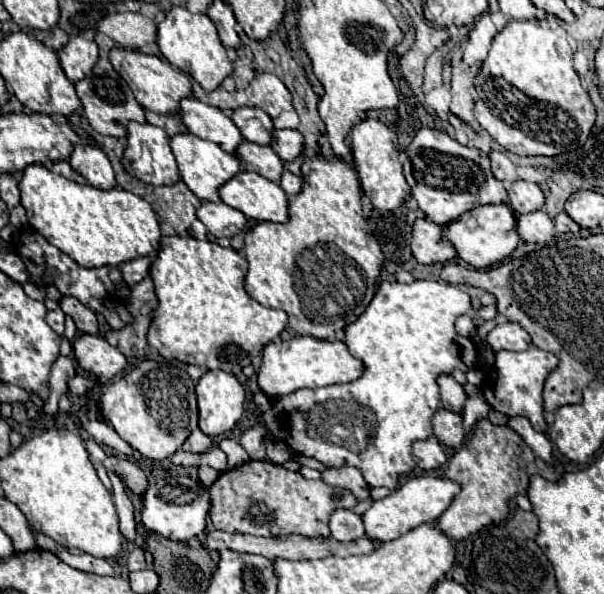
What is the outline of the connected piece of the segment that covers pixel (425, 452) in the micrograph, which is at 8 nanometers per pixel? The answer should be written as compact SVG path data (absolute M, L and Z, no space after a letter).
M424 439L424 441L416 441L412 445L412 453L416 459L416 465L424 471L432 471L432 469L440 469L446 463L446 453L442 449L442 445L436 439Z

